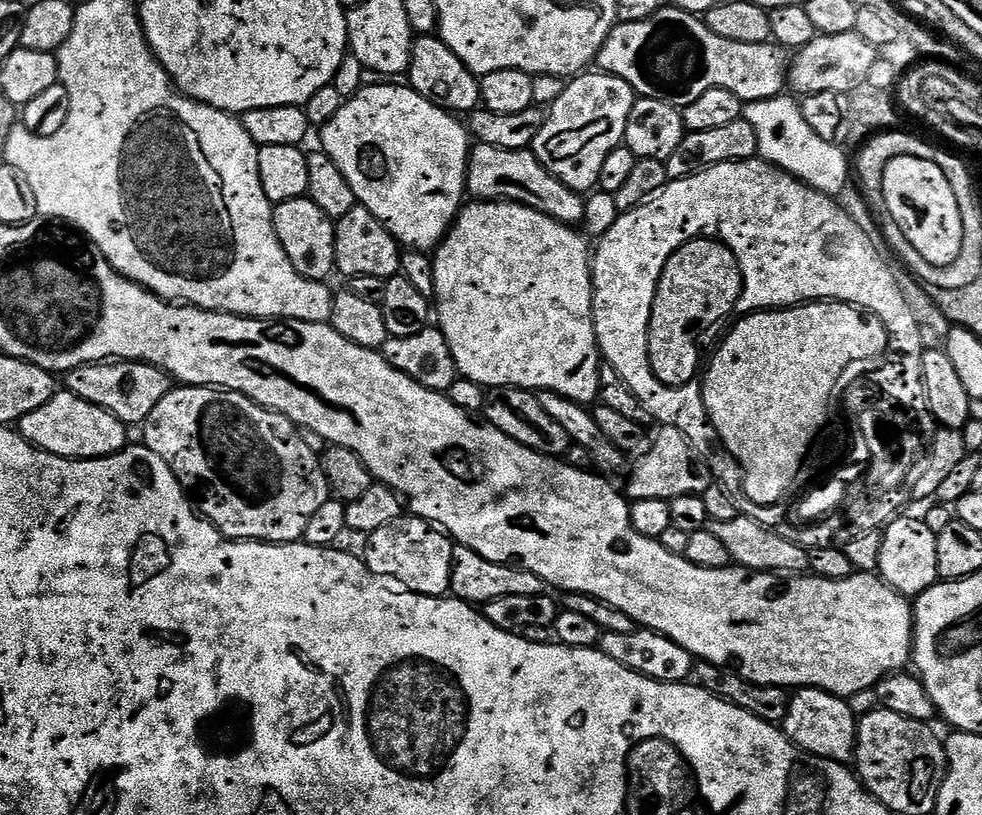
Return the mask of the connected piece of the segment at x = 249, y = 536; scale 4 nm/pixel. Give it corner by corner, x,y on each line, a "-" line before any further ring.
173,387
172,392
166,394
166,398
158,402
158,406
154,406
154,410
142,425
142,431
144,431
143,447
154,450
154,454
158,454
158,458
162,458
166,466
170,466
170,470
176,475
184,491
194,501
200,515
209,520
229,540
254,540
261,544
295,544
303,541
304,531
310,523
310,517
322,506
322,502
330,498
326,474
320,465
320,456
304,441
305,433
282,413
271,412
269,408
258,406
258,402
237,392
225,392
223,388

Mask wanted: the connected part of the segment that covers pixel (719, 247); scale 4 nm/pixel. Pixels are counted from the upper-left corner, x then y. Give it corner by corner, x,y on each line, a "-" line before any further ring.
700,237
683,244
657,276
645,348
652,376
668,388
677,388
695,381
700,362
698,342
702,334
735,313
744,275
728,247
713,237

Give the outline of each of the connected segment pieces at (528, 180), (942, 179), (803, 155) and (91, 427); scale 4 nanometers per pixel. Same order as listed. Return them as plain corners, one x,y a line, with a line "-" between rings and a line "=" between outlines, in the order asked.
479,142
471,145
468,153
469,197
476,200
509,200
522,206
530,206
550,218
569,226
585,223
584,210
586,200
579,192
566,186
529,149
502,150
498,146
486,146
=
900,156
886,166
882,187
885,204
908,240
911,251
917,252
925,265
934,268
950,266
950,262
954,262
962,250
962,214
958,210
958,198
954,198
954,190
950,190
950,182
946,182
946,174
929,160
=
781,94
769,100
745,103
742,119
750,122
750,126
754,126
754,134
758,134
757,153
772,167
781,168
814,190
836,198
850,181
850,160
844,157
845,149
841,145
825,142
810,130
806,118
802,118
799,103
791,98
791,95
=
67,390
57,391
46,406
38,406
34,414
26,414
26,418
20,420
18,431
32,447
71,460
97,460
112,456
130,444
129,429
121,420
102,410
102,406
94,406

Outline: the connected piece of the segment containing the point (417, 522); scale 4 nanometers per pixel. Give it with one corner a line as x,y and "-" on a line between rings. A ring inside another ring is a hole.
405,514
390,522
390,526
382,526
382,530
368,533
368,545
363,561
373,576
387,578
389,581
397,580
392,582
401,589
416,592
420,596
444,598
449,595
452,586
450,574
453,547
453,541
447,532
421,516

